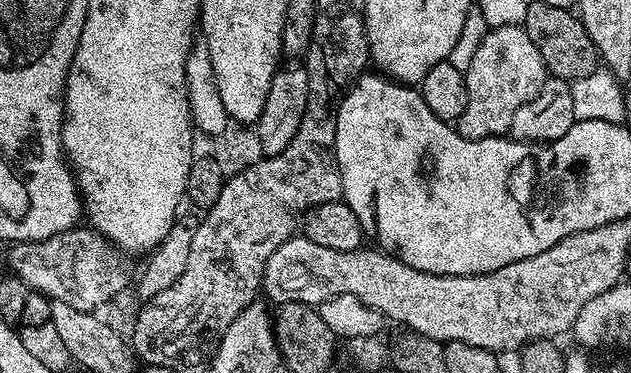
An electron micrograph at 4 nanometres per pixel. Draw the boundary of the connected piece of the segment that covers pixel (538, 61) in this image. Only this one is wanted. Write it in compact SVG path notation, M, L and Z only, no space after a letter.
M524 26L489 29L465 71L467 109L455 120L457 132L468 139L508 136L516 111L543 89L546 78L543 57L535 49L535 41L527 37Z

